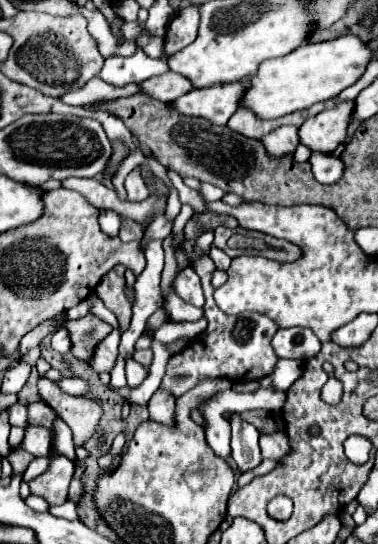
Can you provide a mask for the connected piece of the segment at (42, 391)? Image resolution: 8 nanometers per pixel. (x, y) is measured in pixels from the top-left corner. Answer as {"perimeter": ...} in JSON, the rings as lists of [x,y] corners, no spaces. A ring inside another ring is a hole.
{"perimeter":[[[46,378],[38,380],[38,394],[72,428],[76,446],[84,444],[86,438],[98,432],[98,420],[102,416],[102,408],[98,406],[96,400],[68,398],[68,394],[64,394]]]}

